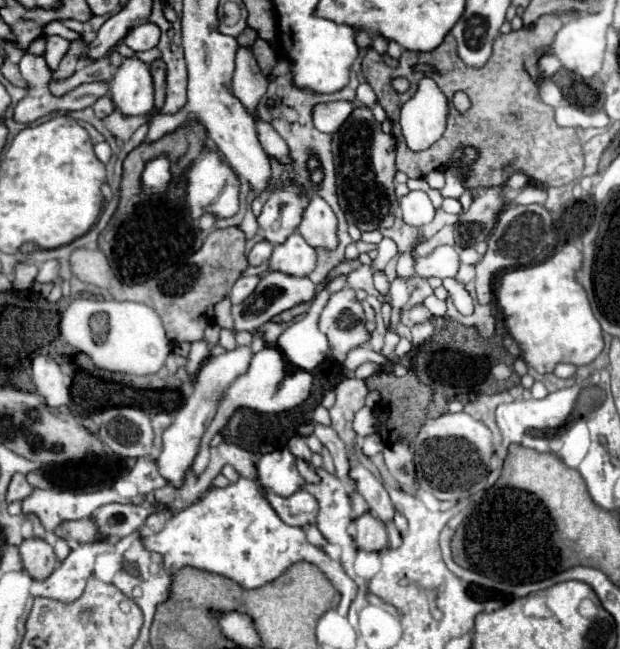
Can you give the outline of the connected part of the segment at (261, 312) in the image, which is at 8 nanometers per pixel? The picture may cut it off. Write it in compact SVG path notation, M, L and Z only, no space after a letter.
M266 273L262 277L262 281L258 283L256 291L242 301L240 305L232 305L232 317L234 317L234 331L258 331L264 323L272 321L276 315L280 315L282 311L304 303L304 301L312 301L316 285L306 279L306 277L290 277L284 273Z

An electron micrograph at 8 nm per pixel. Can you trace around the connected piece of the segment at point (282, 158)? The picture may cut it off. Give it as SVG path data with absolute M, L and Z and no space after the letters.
M256 119L256 129L258 129L258 139L260 139L260 145L264 147L264 151L270 157L276 157L280 163L290 163L288 149L286 149L286 143L282 141L282 137L278 137L278 133L274 133L274 129L270 129L270 125L266 125L264 121L258 121L258 119Z

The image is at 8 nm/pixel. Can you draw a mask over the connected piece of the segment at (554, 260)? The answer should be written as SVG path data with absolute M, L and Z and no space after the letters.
M568 243L548 261L512 269L498 279L496 299L504 313L506 329L520 345L528 367L534 367L540 375L552 373L558 363L588 365L604 349L602 327L590 309L584 287L576 279L580 269L582 251Z

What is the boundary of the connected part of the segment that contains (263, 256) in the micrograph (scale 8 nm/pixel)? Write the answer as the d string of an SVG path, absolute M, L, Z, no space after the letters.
M260 241L260 243L256 243L256 245L252 247L250 255L248 255L248 263L250 263L250 265L260 265L260 263L268 261L272 249L274 249L274 245L270 245L268 241Z

